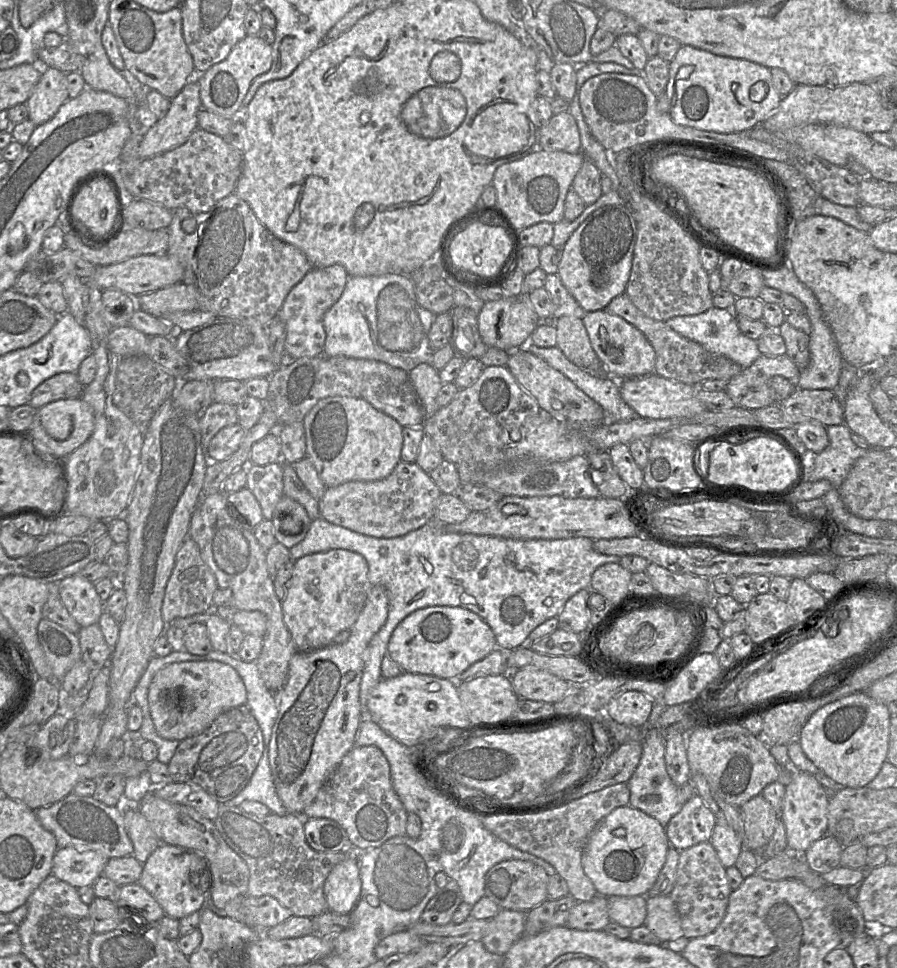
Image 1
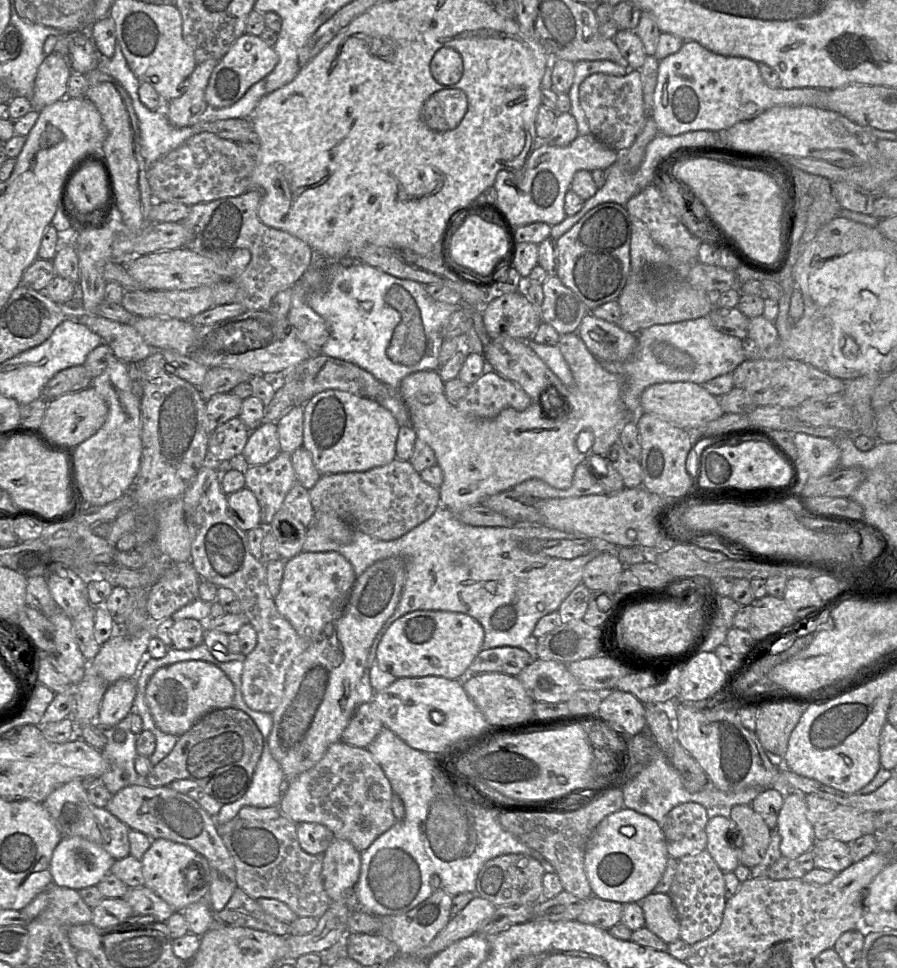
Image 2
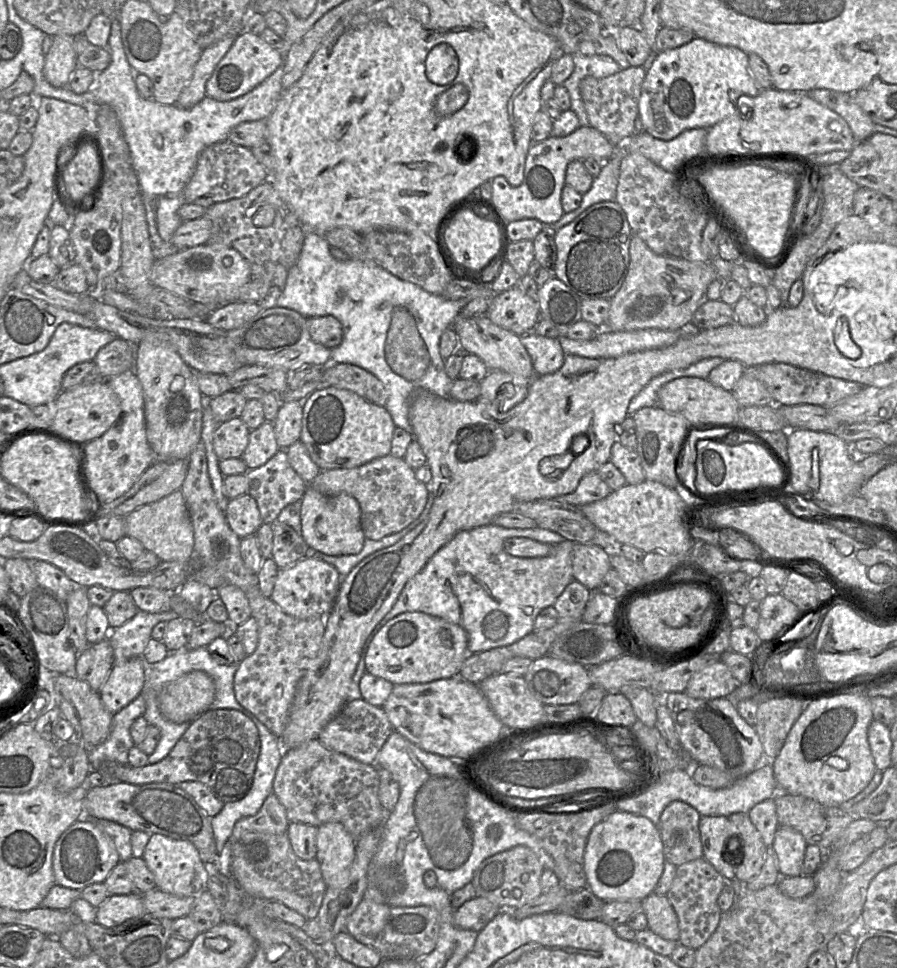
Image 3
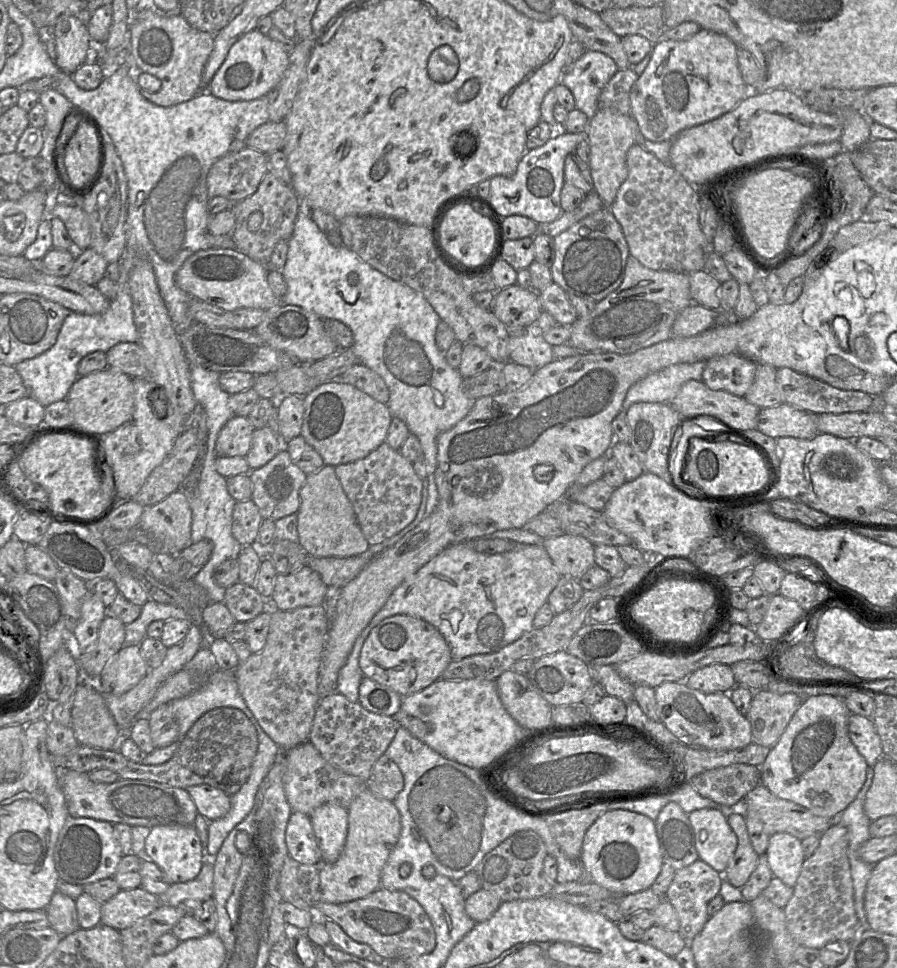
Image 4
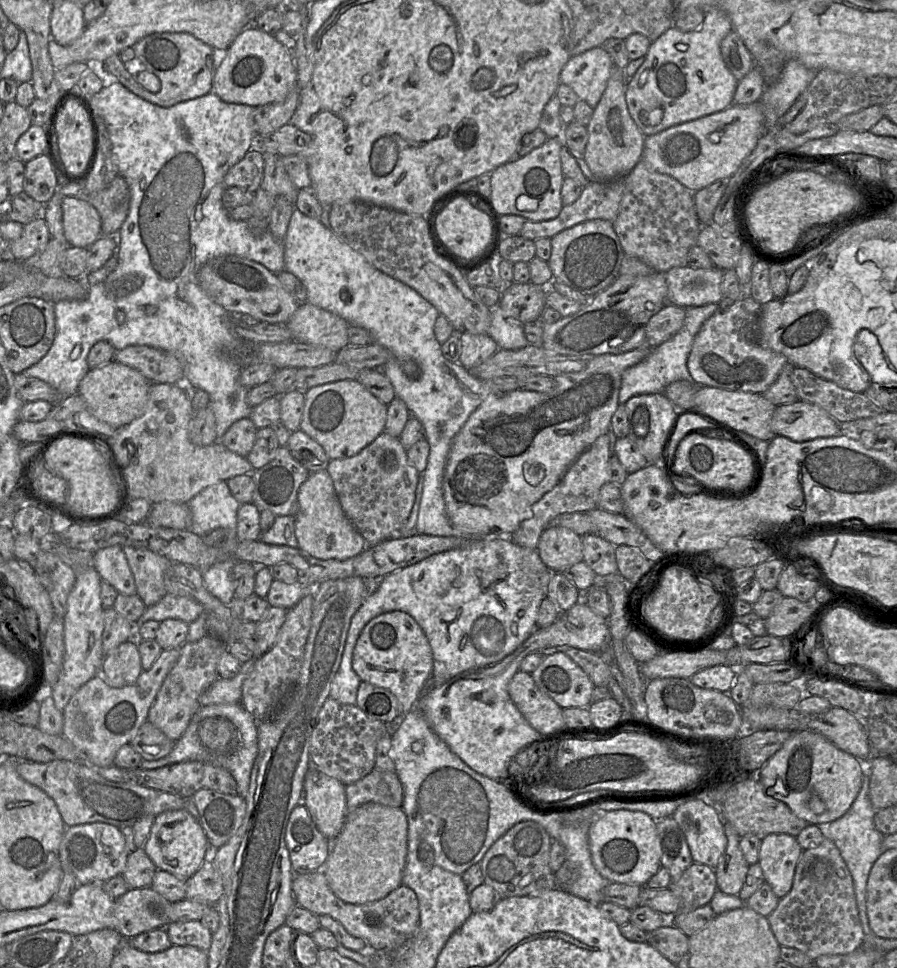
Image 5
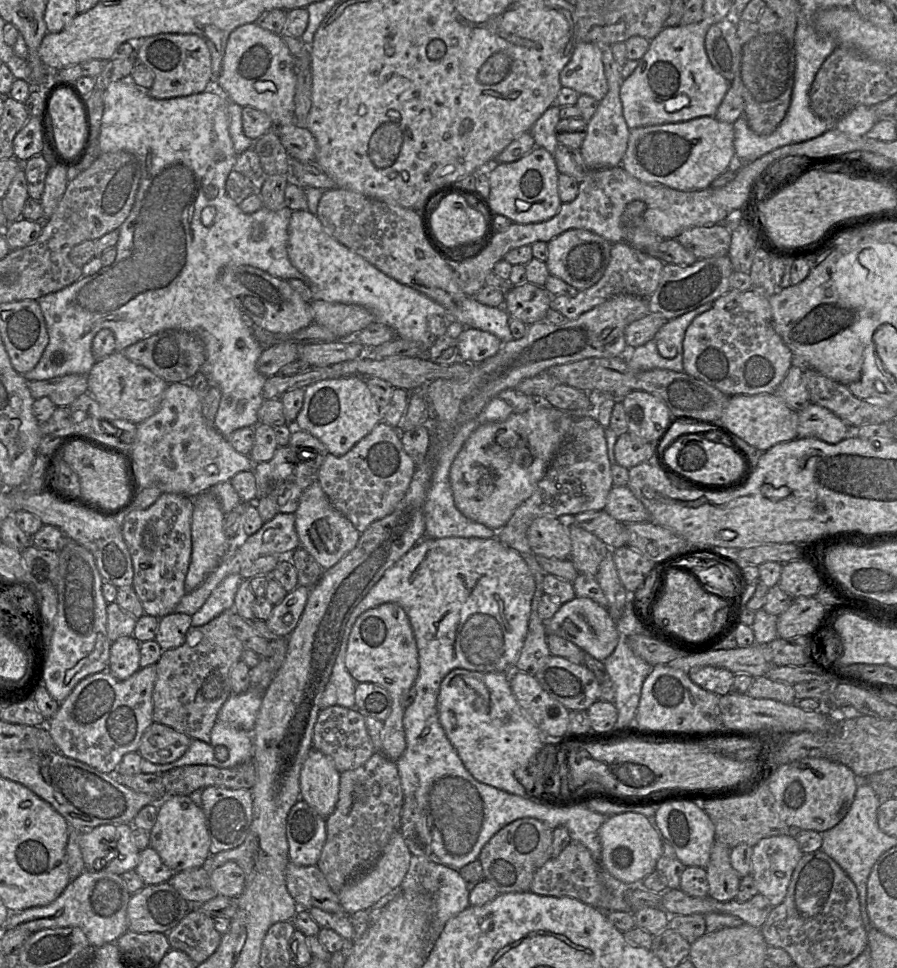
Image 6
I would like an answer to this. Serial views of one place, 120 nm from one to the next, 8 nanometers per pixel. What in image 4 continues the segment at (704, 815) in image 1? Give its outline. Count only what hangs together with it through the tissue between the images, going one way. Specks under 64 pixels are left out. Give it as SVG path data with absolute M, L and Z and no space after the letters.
M669 802L662 808L655 826L663 863L668 863L677 871L699 858L688 814L677 803Z

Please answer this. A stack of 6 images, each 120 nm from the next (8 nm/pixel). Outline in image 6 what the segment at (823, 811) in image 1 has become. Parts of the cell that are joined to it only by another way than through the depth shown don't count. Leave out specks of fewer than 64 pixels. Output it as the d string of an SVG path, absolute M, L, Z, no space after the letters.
M778 835L761 839L753 846L751 856L751 875L758 893L765 896L771 905L777 906L784 900L794 869L803 856L793 835Z

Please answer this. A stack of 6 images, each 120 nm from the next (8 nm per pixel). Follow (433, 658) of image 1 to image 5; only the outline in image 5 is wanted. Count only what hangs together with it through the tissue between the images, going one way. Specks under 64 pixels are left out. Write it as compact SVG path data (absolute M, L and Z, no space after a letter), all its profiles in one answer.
M393 611L373 618L361 632L352 661L353 670L361 679L388 689L401 706L401 715L415 708L421 690L432 676L433 653L419 624L407 613Z

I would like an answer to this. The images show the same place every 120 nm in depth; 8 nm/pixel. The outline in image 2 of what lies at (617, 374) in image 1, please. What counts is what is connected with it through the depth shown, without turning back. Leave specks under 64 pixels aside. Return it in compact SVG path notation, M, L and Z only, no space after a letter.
M587 313L577 333L589 351L599 361L619 362L631 357L636 346L637 336L612 323Z

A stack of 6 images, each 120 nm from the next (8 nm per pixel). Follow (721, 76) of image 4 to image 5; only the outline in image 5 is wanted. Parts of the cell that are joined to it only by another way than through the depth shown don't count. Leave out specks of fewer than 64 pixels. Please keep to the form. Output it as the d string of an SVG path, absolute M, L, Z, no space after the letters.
M709 9L705 11L704 21L697 30L682 32L673 25L651 43L643 64L632 78L626 80L625 91L628 111L645 137L722 111L733 104L738 80L727 68L720 49L722 40L732 30L731 20L724 11Z

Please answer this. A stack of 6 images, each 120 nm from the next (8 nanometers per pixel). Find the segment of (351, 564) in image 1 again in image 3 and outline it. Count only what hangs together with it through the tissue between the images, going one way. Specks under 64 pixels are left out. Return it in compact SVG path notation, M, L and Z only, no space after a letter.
M306 557L279 570L270 598L284 613L294 618L325 618L336 602L341 582L342 576L334 566L314 557Z

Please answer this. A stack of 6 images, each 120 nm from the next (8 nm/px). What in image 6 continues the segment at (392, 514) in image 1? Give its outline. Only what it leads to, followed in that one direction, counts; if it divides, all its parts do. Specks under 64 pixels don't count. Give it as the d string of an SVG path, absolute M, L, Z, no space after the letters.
M381 421L346 454L335 456L329 453L318 469L318 481L334 507L362 533L371 523L395 510L409 488L415 468L414 460L403 448L399 431Z

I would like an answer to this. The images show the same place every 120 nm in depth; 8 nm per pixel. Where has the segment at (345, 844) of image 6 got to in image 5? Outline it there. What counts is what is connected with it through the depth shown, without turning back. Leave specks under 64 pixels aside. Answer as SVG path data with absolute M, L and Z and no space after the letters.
M374 768L360 780L345 786L347 813L365 803L401 808L404 798L403 786L394 772Z

